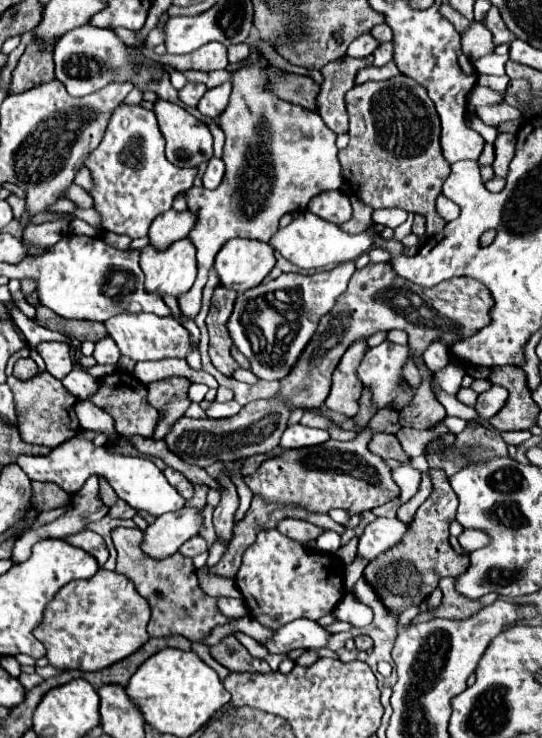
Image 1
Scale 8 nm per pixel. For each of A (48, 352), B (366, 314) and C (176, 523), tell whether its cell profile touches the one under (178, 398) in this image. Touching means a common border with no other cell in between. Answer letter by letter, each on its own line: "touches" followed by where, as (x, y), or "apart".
A: apart
B: touches (172, 426)
C: apart

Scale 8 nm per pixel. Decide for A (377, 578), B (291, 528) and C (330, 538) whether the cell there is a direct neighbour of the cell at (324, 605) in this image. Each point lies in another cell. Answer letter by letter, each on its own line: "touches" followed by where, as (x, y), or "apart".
A: apart
B: touches (288, 536)
C: touches (325, 552)

